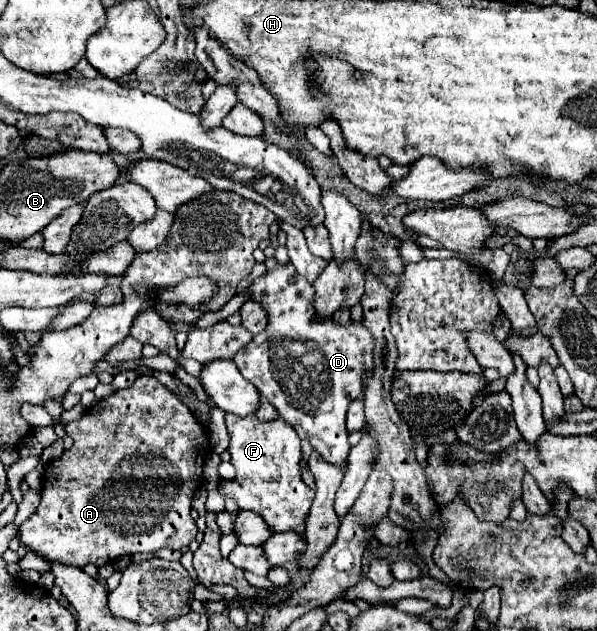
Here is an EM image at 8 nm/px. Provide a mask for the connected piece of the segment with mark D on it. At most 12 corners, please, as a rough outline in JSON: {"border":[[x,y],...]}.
{"border":[[293,266],[251,286],[267,328],[233,362],[299,438],[347,468],[373,372],[363,322],[317,320]]}

